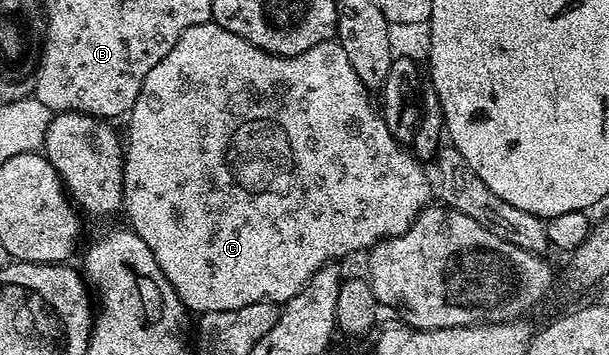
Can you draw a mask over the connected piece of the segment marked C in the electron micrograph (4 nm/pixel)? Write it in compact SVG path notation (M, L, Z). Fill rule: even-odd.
M213 20L182 31L178 43L174 43L174 47L170 47L170 51L166 51L166 59L162 59L162 63L150 67L146 79L142 79L142 87L138 91L138 99L134 103L132 112L127 114L126 117L126 122L128 121L128 137L126 133L122 213L123 216L128 216L129 222L127 221L127 224L132 232L139 235L142 243L146 243L146 247L150 247L150 252L153 253L154 259L158 259L158 267L162 267L162 275L166 275L166 279L174 287L178 299L182 299L185 309L199 315L202 313L213 313L214 311L234 311L238 307L250 307L250 303L262 303L263 301L283 303L289 301L291 297L298 295L298 291L302 291L302 287L306 287L306 283L323 265L339 262L341 260L339 257L348 257L351 253L362 252L361 254L363 254L365 251L371 250L373 245L377 245L386 237L402 235L416 222L416 216L423 209L427 209L433 200L433 182L430 180L429 174L428 177L424 174L425 166L417 161L415 156L401 142L397 141L396 136L388 130L388 125L384 122L381 110L377 106L375 109L372 106L371 99L368 97L371 97L370 90L364 86L362 79L358 79L358 75L354 75L354 67L350 67L350 59L346 59L346 51L342 51L339 40L333 39L318 43L314 47L310 47L310 51L302 51L302 55L279 57L278 55L267 53L258 47L254 47L254 43L246 43L246 39L242 39L238 35L226 31L226 27L218 27Z

